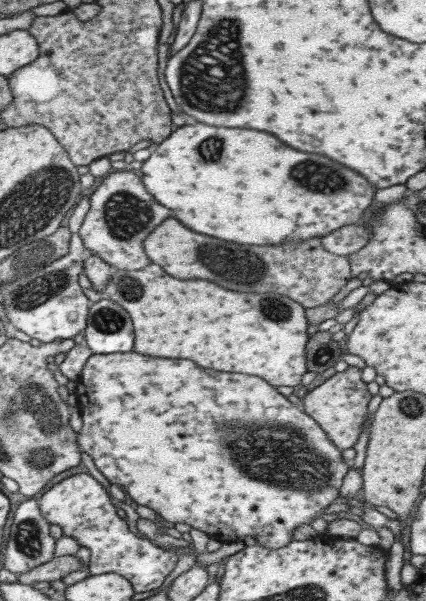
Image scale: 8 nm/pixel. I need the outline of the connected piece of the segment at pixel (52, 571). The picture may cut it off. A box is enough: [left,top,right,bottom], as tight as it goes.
[17,555,83,584]

